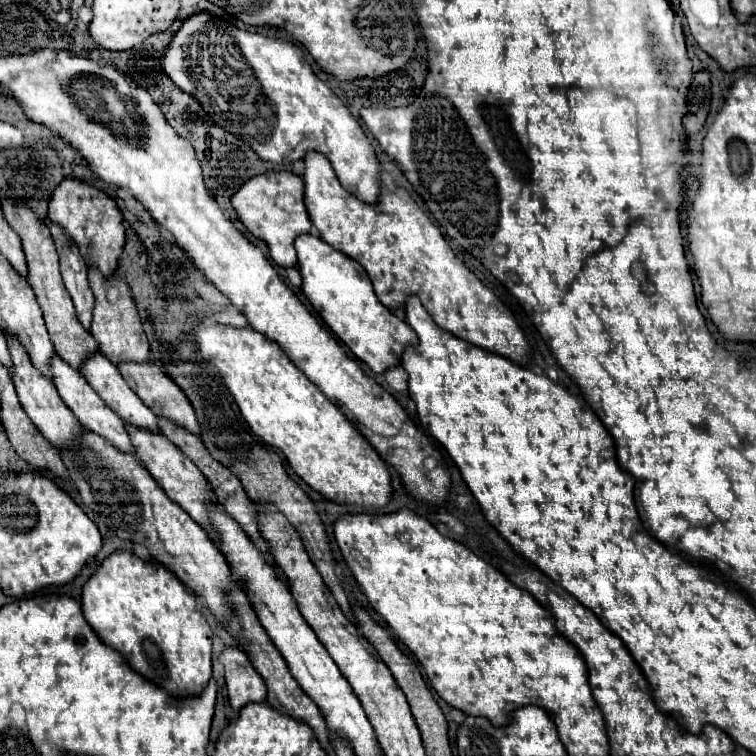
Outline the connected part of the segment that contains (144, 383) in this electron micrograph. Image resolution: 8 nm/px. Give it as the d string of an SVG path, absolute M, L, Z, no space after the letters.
M124 362L124 366L118 366L120 374L124 376L124 380L128 382L128 386L142 398L142 402L154 412L154 414L162 414L170 420L174 420L176 424L184 426L186 430L190 430L192 434L200 434L200 426L196 422L196 414L194 408L190 406L188 398L184 396L184 392L156 366L156 364L146 364L142 362L140 366L136 366L134 362Z

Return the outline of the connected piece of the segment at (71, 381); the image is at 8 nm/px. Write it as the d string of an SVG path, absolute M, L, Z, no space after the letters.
M54 354L52 356L52 376L54 376L54 386L58 388L62 400L66 402L66 406L74 412L74 416L80 420L80 424L100 436L104 436L106 440L110 440L118 450L122 452L128 452L128 454L134 454L134 446L130 444L130 436L128 432L124 430L124 422L122 418L112 412L104 400L92 390L92 386L86 382L86 378L78 372L78 370L72 370L72 366L68 366L66 362L60 362L60 356Z

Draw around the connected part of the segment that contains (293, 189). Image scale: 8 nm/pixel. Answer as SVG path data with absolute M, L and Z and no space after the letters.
M270 172L250 178L234 196L232 206L240 222L248 232L268 244L270 258L282 268L294 268L298 264L294 240L302 234L310 234L312 222L304 206L304 182L292 172Z

